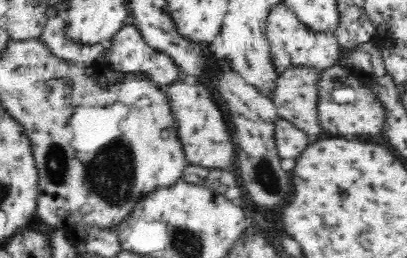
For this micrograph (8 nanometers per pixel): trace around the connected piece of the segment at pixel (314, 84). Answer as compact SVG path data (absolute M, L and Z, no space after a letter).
M317 68L287 69L280 73L277 90L271 97L279 117L297 125L307 135L321 133L317 113L320 73Z

